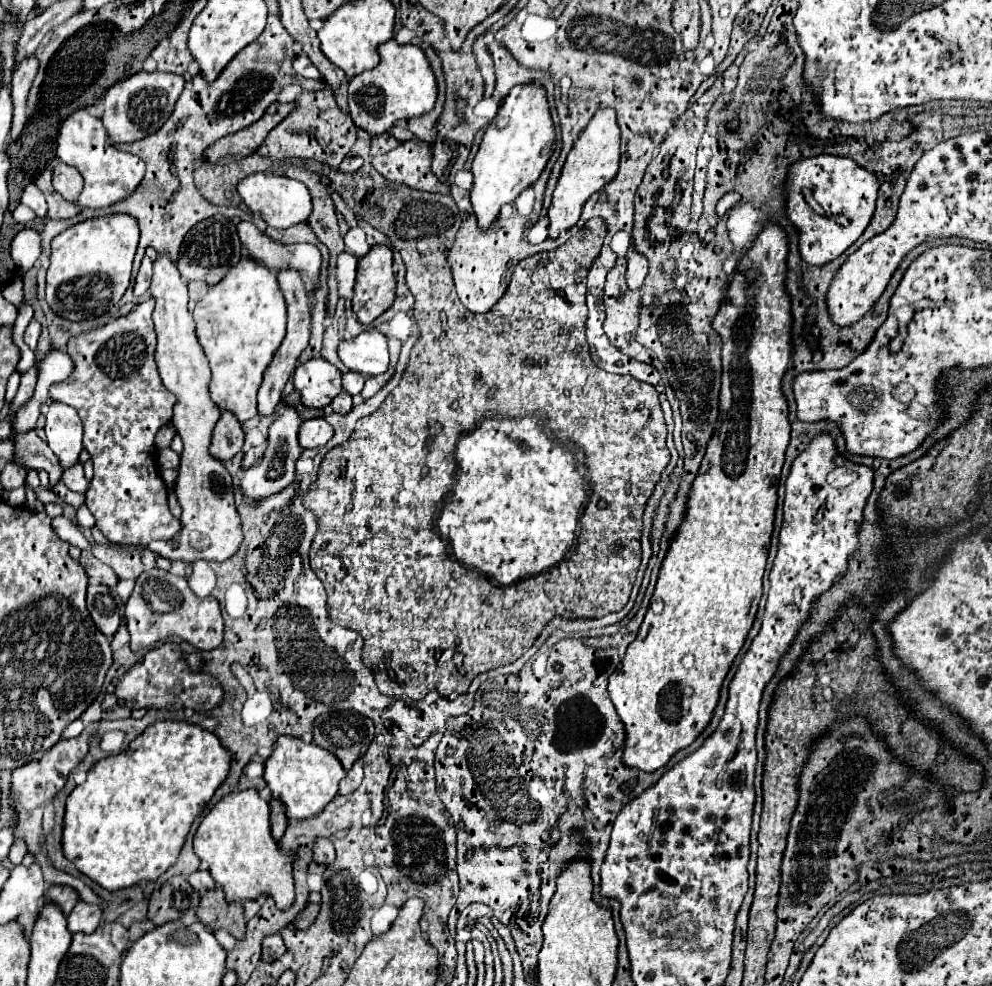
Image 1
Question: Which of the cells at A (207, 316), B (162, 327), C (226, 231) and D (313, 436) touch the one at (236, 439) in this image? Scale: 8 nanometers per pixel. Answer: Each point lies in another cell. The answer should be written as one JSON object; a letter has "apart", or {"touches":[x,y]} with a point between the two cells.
{"A":{"touches":[233,416]},"B":{"touches":[210,442]},"C":"apart","D":"apart"}

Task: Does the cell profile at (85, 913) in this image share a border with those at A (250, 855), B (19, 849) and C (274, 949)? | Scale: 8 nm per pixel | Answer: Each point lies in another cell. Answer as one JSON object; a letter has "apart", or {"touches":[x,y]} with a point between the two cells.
{"A":"apart","B":"apart","C":"apart"}

